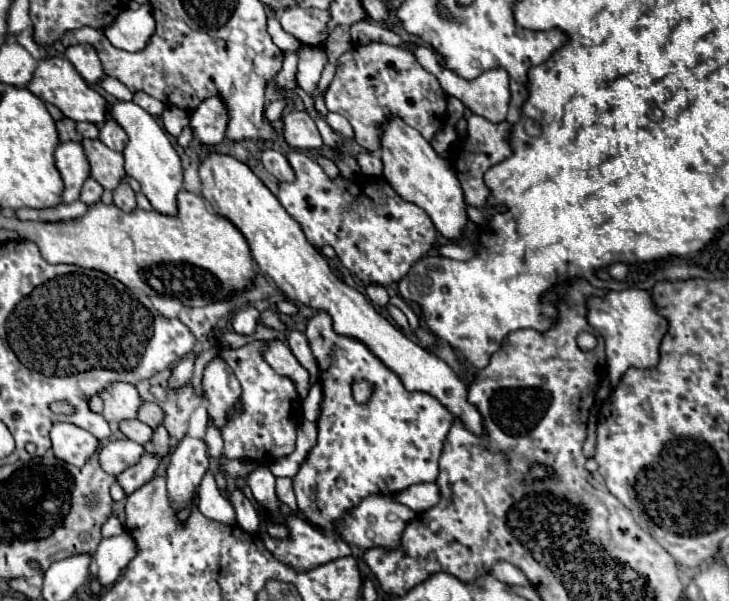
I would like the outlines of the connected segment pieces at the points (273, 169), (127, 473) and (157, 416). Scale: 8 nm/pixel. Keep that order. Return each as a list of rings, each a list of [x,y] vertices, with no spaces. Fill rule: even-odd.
[[[269,148],[265,149],[261,154],[261,162],[264,168],[276,176],[280,182],[292,182],[296,178],[292,166],[286,162],[286,158],[279,151]]]
[[[144,452],[144,456],[138,460],[138,464],[134,464],[132,468],[126,468],[122,474],[116,476],[116,480],[124,488],[126,494],[132,494],[136,488],[140,488],[148,480],[152,480],[158,464],[160,464],[158,456],[152,456],[150,452]]]
[[[142,402],[140,412],[138,412],[138,420],[140,422],[148,424],[150,428],[154,428],[154,426],[158,426],[162,422],[162,418],[164,418],[164,414],[154,402]]]

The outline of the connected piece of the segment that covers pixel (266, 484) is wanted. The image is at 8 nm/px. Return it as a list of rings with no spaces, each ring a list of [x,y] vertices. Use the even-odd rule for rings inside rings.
[[[258,466],[256,470],[252,470],[248,476],[246,476],[246,482],[254,494],[254,498],[264,506],[268,508],[272,514],[278,514],[280,510],[280,502],[274,494],[274,482],[276,482],[276,476],[266,468],[266,466]]]

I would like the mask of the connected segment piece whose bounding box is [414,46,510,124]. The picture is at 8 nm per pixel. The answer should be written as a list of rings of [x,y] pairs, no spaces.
[[[416,46],[414,48],[414,54],[418,58],[418,62],[428,70],[432,72],[438,80],[440,80],[440,86],[444,88],[446,94],[450,96],[456,96],[458,100],[464,102],[466,108],[470,108],[474,114],[498,124],[498,122],[504,122],[506,120],[506,112],[508,112],[508,100],[510,100],[510,90],[508,90],[508,74],[502,70],[502,68],[496,68],[496,70],[488,70],[484,74],[480,74],[476,80],[462,80],[458,78],[454,72],[450,72],[448,68],[442,68],[436,60],[436,54],[430,50],[430,48],[424,48],[424,46]]]

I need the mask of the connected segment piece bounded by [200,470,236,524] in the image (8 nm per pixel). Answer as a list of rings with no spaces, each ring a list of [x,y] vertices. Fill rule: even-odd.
[[[206,472],[202,484],[200,484],[200,512],[216,522],[222,524],[234,524],[236,516],[234,516],[234,508],[228,502],[226,496],[220,496],[220,490],[216,486],[214,480],[214,472]]]

